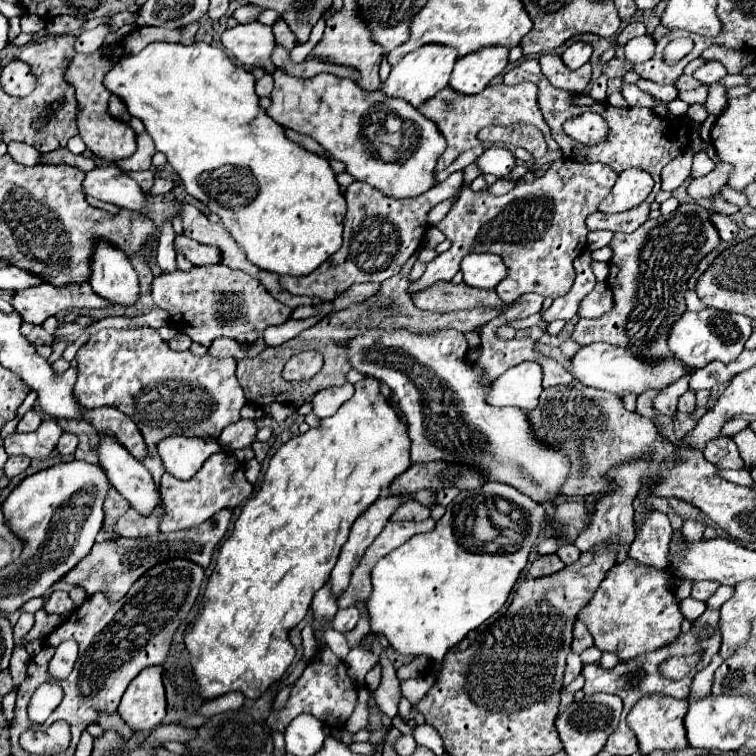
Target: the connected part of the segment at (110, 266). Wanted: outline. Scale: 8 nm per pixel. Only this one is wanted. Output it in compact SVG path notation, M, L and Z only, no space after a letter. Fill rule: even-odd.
M109 241L95 245L91 261L91 287L113 305L131 307L139 301L139 279L127 255Z

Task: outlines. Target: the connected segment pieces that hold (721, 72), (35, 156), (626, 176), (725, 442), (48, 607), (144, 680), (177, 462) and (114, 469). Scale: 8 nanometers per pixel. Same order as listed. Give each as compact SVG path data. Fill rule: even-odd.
M707 61L703 67L699 67L693 77L699 79L703 85L713 85L717 81L721 81L727 75L727 69L719 63L719 61Z
M11 142L7 146L7 153L15 162L25 166L35 166L41 162L40 153L23 142Z
M627 169L617 177L617 183L613 185L609 197L605 197L605 201L601 201L599 211L605 215L611 213L621 213L621 211L629 211L633 207L637 207L639 203L643 203L647 199L647 195L651 193L651 175L643 169Z
M715 437L713 441L709 441L709 445L705 445L705 449L703 449L703 455L707 461L717 465L719 469L741 469L743 467L739 449L729 437L725 437L725 439Z
M53 591L51 597L45 601L43 605L43 611L47 613L57 613L57 615L63 615L63 613L71 613L73 611L73 601L69 599L67 591Z
M159 665L143 669L133 679L133 685L121 697L117 713L133 731L151 731L161 725L165 719L165 689Z
M167 437L167 439L163 439L163 441L159 443L157 451L159 451L159 457L161 457L161 461L163 461L165 471L167 471L167 473L171 473L173 477L181 479L181 481L187 481L187 479L191 479L191 477L193 477L193 475L201 469L203 461L205 461L211 453L221 451L221 447L217 445L217 441L215 441L215 439L197 439L197 437L193 437L193 439L187 439L187 437Z
M99 435L99 449L97 449L97 455L99 455L99 461L101 461L101 467L105 469L111 485L123 495L123 499L129 503L131 509L135 509L139 515L149 515L153 513L153 507L157 507L161 503L161 497L159 497L159 487L157 483L153 481L151 473L137 461L133 459L123 447L121 443L115 439L115 437L109 437L109 435Z

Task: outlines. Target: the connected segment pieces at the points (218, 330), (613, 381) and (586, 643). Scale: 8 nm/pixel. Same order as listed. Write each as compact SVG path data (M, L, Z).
M227 265L191 267L189 271L173 271L153 281L153 301L171 317L171 325L187 333L191 341L209 347L219 337L233 337L249 331L263 331L271 325L281 325L291 317L291 309L277 303L267 289L245 271Z
M591 343L587 347L581 347L579 353L573 357L573 365L571 365L571 375L575 379L579 379L583 385L603 389L603 391L609 391L615 395L625 395L625 393L641 395L649 389L661 391L691 371L693 371L693 367L685 365L679 359L665 357L665 359L657 359L657 361L647 361L643 357L637 357L635 353L631 353L625 347L613 347L607 343Z
M575 621L575 631L573 631L573 651L575 653L583 653L585 649L589 649L593 645L593 637L589 635L589 631L585 629L585 625L581 621Z

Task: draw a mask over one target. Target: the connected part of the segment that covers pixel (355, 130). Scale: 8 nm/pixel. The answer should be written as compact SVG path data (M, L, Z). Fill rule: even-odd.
M275 71L273 75L275 87L271 91L271 107L267 115L297 133L313 137L319 145L323 145L331 157L345 163L345 171L353 175L357 181L365 181L391 197L417 197L437 185L435 181L435 163L439 155L445 151L445 139L439 133L437 125L423 117L415 107L411 107L403 99L389 99L381 91L367 93L359 85L353 85L351 79L343 79L331 73L315 75L313 79L301 81L283 71ZM385 113L393 113L403 121L411 121L419 131L419 147L405 161L381 161L367 147L371 145L377 131L381 131Z

